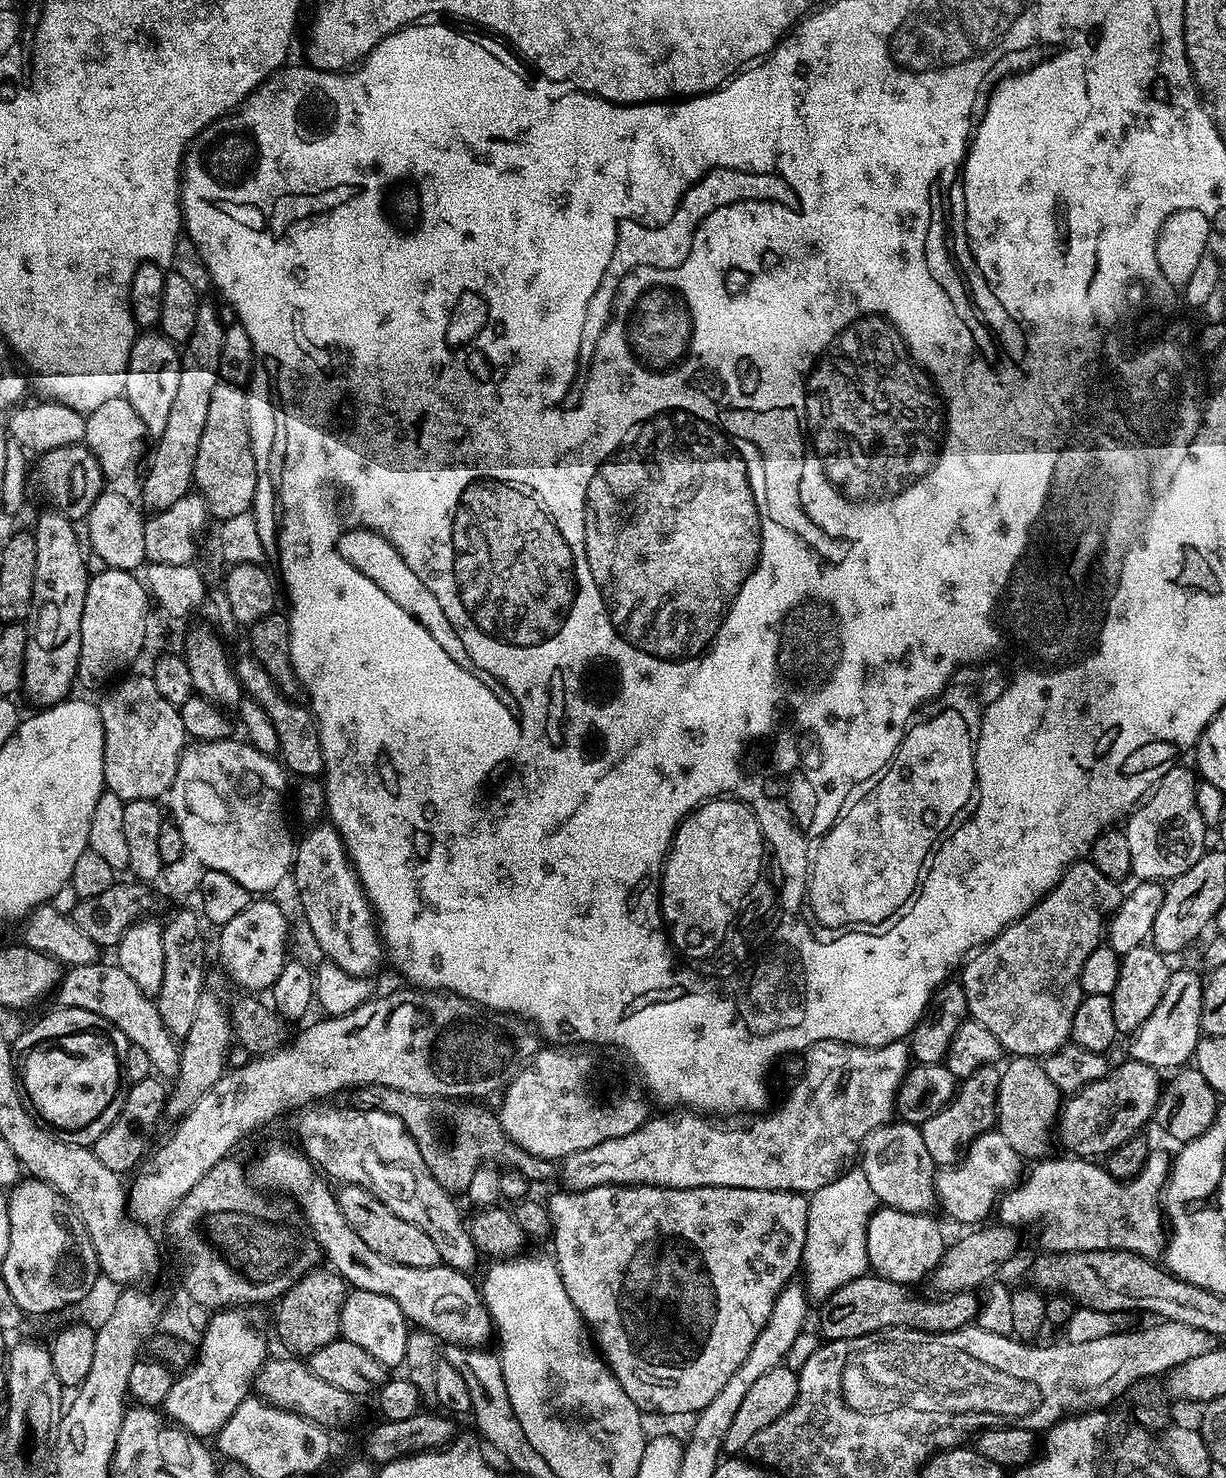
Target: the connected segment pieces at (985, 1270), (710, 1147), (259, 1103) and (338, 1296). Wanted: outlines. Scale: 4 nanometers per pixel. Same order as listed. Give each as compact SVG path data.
M992 1223L965 1231L968 1233L961 1240L956 1240L953 1244L951 1241L945 1247L942 1258L930 1277L930 1284L936 1287L937 1293L947 1294L979 1289L979 1284L987 1285L996 1276L994 1274L999 1270L1000 1264L1006 1263L1015 1254L1016 1247L1020 1244L1021 1233L1017 1229L1009 1228L1007 1224Z
M895 1040L890 1042L886 1046L878 1046L877 1048L860 1048L856 1044L841 1044L839 1042L825 1042L819 1046L813 1046L807 1049L806 1056L808 1056L808 1065L804 1068L804 1077L793 1086L788 1092L788 1097L781 1102L780 1108L773 1107L771 1110L765 1111L763 1114L756 1114L751 1117L752 1124L732 1124L736 1122L725 1122L720 1118L713 1118L708 1114L701 1114L695 1110L676 1110L673 1116L660 1116L657 1118L649 1118L647 1122L644 1123L644 1127L634 1130L634 1134L626 1134L622 1138L610 1138L610 1142L598 1142L598 1146L590 1146L590 1150L578 1150L578 1154L570 1154L565 1156L562 1161L562 1176L564 1172L564 1184L565 1189L571 1190L573 1192L581 1192L587 1188L597 1188L598 1186L606 1186L607 1184L649 1184L650 1186L658 1186L659 1188L705 1188L706 1186L730 1186L731 1188L749 1188L750 1190L778 1190L779 1192L799 1192L801 1194L811 1194L818 1191L820 1187L826 1186L828 1183L834 1182L835 1179L839 1178L848 1169L853 1167L854 1161L857 1159L858 1153L860 1151L861 1144L864 1143L866 1134L870 1134L870 1130L874 1130L878 1126L889 1123L893 1119L894 1113L896 1112L896 1092L900 1088L900 1084L903 1082L904 1076L907 1074L910 1067L910 1051L909 1045L905 1043L904 1040Z
M404 986L401 992L392 992L389 996L377 995L375 998L368 999L364 1004L358 1006L352 1013L346 1013L344 1016L328 1016L322 1018L317 1024L312 1024L309 1028L304 1028L296 1036L296 1041L285 1043L276 1051L269 1052L267 1055L257 1055L252 1058L249 1064L244 1064L241 1068L225 1071L220 1077L220 1081L212 1087L209 1092L202 1094L202 1098L198 1098L198 1102L193 1108L186 1113L179 1121L180 1124L172 1133L169 1134L168 1140L164 1140L160 1145L157 1143L140 1161L135 1169L134 1175L131 1177L130 1183L126 1188L126 1197L128 1199L128 1214L136 1221L137 1224L145 1226L153 1226L159 1222L167 1221L168 1215L176 1208L176 1204L186 1194L190 1194L190 1190L194 1190L194 1186L198 1186L200 1181L219 1160L225 1159L229 1155L228 1152L247 1132L252 1132L255 1128L260 1128L263 1124L271 1122L275 1116L280 1116L283 1112L299 1109L301 1106L307 1106L313 1102L319 1101L321 1098L328 1098L331 1092L336 1092L339 1088L352 1088L355 1084L381 1084L384 1088L393 1088L397 1094L409 1092L415 1096L427 1096L429 1098L437 1098L436 1096L444 1096L440 1098L484 1098L487 1092L499 1093L501 1089L507 1086L514 1077L520 1073L520 1069L536 1055L538 1051L538 1033L531 1023L522 1020L518 1016L513 1016L511 1012L494 1012L490 1008L484 1008L481 1004L474 1004L471 1000L465 1000L462 996L453 996L451 992L442 992L439 990L417 990L412 986Z
M317 1266L307 1272L301 1280L294 1282L279 1300L275 1301L276 1336L285 1348L285 1353L307 1358L313 1352L330 1346L330 1342L341 1339L340 1315L346 1295L346 1285L341 1276L327 1267Z

